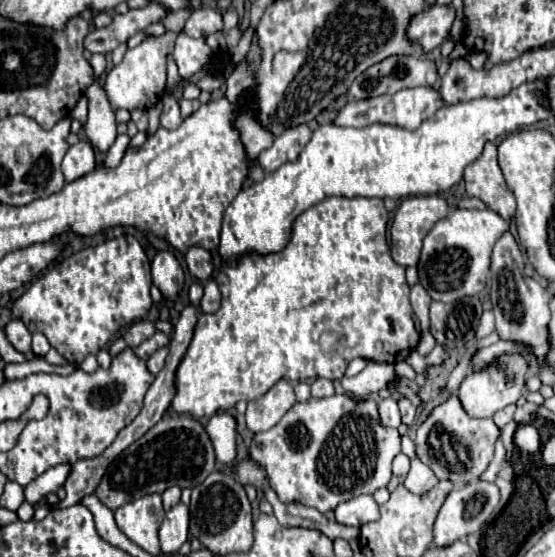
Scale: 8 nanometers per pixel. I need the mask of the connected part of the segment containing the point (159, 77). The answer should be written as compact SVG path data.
M166 30L166 34L162 36L148 36L146 40L142 40L136 48L130 48L124 54L122 64L114 66L104 82L104 90L108 94L108 100L112 104L114 110L118 108L126 108L126 110L136 110L136 108L150 108L154 106L164 90L166 90L166 60L174 50L174 42L176 42L176 32Z

